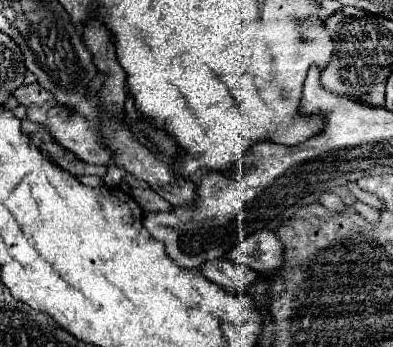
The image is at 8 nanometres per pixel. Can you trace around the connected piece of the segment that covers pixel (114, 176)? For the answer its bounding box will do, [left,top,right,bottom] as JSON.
[102,165,126,188]

